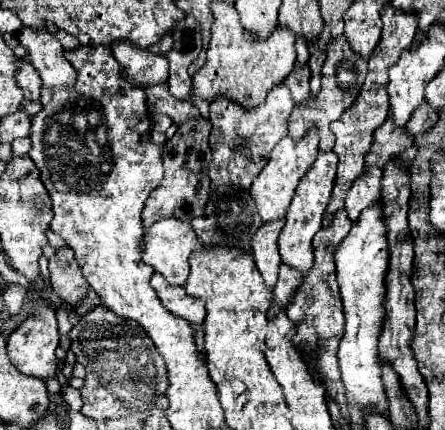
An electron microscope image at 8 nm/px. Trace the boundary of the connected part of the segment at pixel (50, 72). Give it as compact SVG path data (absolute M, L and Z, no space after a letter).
M24 27L18 31L20 45L26 47L28 55L24 57L30 65L36 67L36 71L42 77L44 89L56 89L56 87L72 87L76 83L76 71L74 67L64 59L62 45L54 35L50 35L46 29L30 29Z

